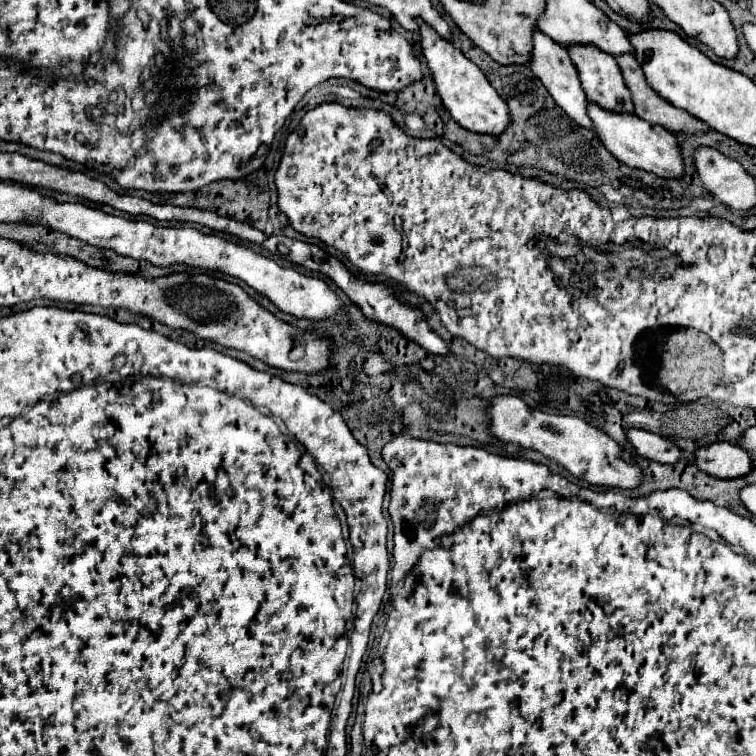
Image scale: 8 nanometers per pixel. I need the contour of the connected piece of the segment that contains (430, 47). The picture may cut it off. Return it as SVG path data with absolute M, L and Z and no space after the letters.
M421 22L421 46L423 46L423 56L427 60L429 70L433 72L433 80L437 84L437 92L445 108L463 128L471 132L479 132L479 134L493 134L493 136L507 130L507 126L511 124L507 102L489 84L489 80L479 70L477 64L465 58L461 50L457 50L449 40L441 38L431 26L425 26L425 22Z

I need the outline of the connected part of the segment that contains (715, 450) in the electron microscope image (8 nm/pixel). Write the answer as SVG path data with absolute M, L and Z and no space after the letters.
M715 442L699 448L695 462L701 466L701 470L717 478L741 478L753 470L749 452L729 442Z

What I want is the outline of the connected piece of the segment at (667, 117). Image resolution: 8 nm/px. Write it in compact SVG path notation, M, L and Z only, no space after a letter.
M623 54L617 56L617 62L625 74L625 84L629 86L633 94L633 102L637 106L637 116L651 122L651 124L661 124L667 130L675 134L701 134L709 132L711 126L705 122L693 118L681 108L675 108L669 104L665 98L661 98L645 80L645 74L641 70L641 64L637 62L635 56Z

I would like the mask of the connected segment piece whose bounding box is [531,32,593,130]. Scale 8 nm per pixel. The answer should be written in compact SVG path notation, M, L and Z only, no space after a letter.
M537 32L533 36L533 58L531 58L531 68L533 74L537 74L537 78L543 82L543 86L549 90L549 94L553 96L553 100L557 102L557 106L561 106L569 118L573 118L579 126L593 130L593 122L587 114L587 94L581 88L581 80L579 80L579 72L575 68L575 64L571 62L567 50L563 46L557 46L551 38L545 38L543 32Z

